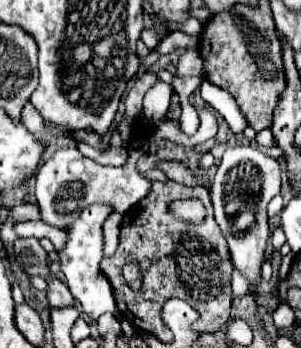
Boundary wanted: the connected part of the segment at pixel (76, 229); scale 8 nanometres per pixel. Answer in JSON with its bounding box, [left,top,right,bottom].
[58,204,120,320]

